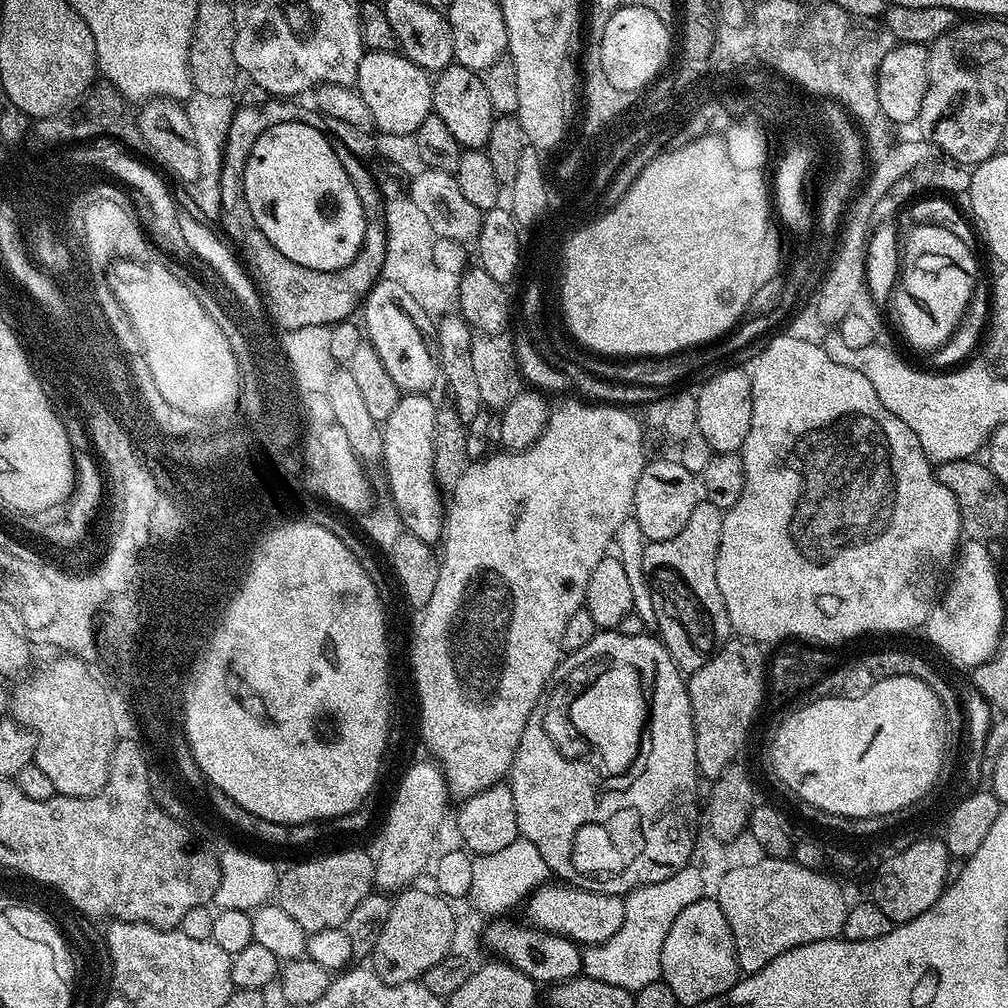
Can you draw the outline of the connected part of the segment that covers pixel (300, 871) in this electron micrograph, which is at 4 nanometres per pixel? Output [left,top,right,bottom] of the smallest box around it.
[275,848,376,934]

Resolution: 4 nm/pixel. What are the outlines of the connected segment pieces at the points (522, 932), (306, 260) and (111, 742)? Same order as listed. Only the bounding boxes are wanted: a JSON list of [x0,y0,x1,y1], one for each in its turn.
[[484,918,584,986],[244,118,366,270],[10,654,117,796]]

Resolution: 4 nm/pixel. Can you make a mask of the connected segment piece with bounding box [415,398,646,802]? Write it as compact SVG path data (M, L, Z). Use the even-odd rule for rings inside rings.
M580 398L572 399L576 400L562 405L561 408L551 409L546 430L542 430L539 438L526 450L496 450L483 458L473 459L462 478L458 478L458 486L451 488L450 499L446 504L442 537L444 552L442 548L438 556L438 582L434 585L432 604L428 607L428 616L424 617L424 625L419 640L416 641L415 660L421 696L424 698L424 733L432 746L428 756L439 764L440 771L444 773L449 797L456 799L457 796L457 801L460 802L501 783L511 773L522 730L526 730L526 722L538 698L543 694L548 679L552 677L552 671L560 665L560 639L566 622L570 614L574 614L574 610L584 607L586 586L590 582L590 574L594 574L594 566L598 566L598 562L602 562L602 558L609 555L618 534L618 526L622 526L622 522L629 519L634 502L634 490L638 486L638 478L646 463L646 432L640 429L639 422L628 413L631 411L627 407L585 402Z

